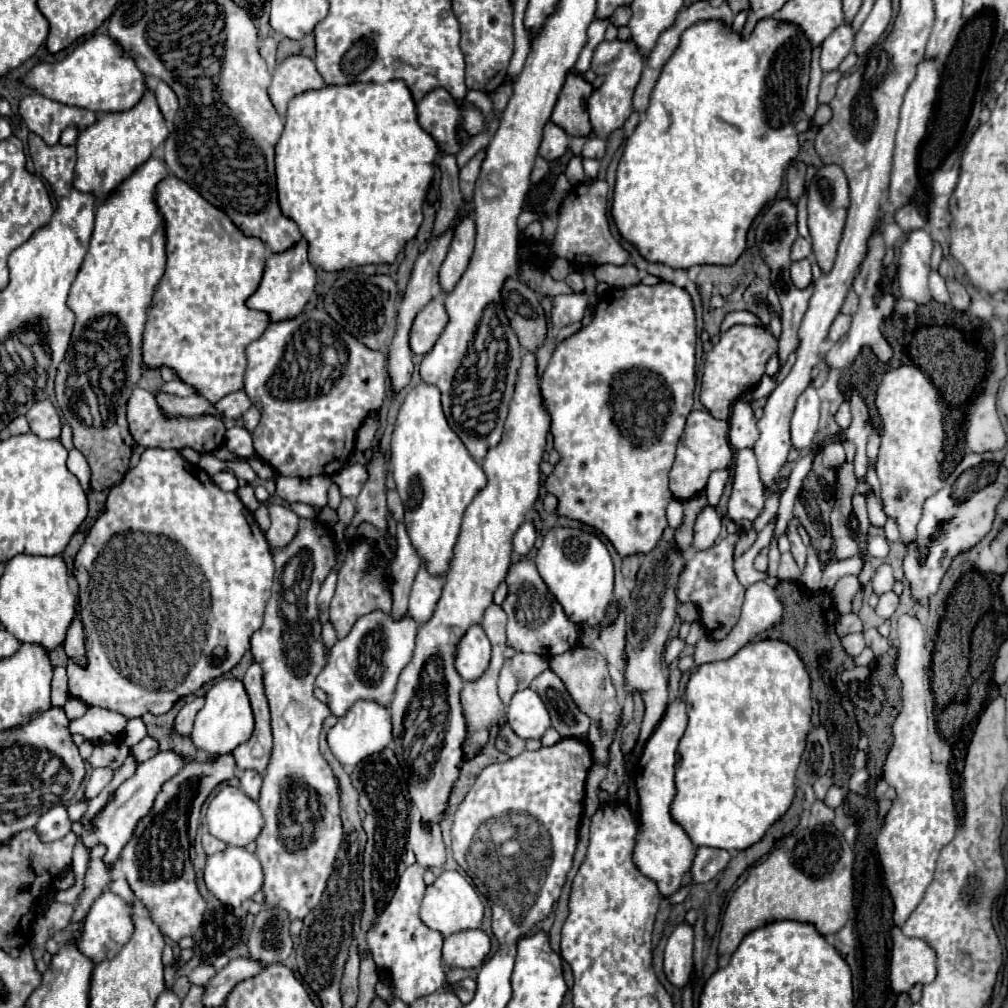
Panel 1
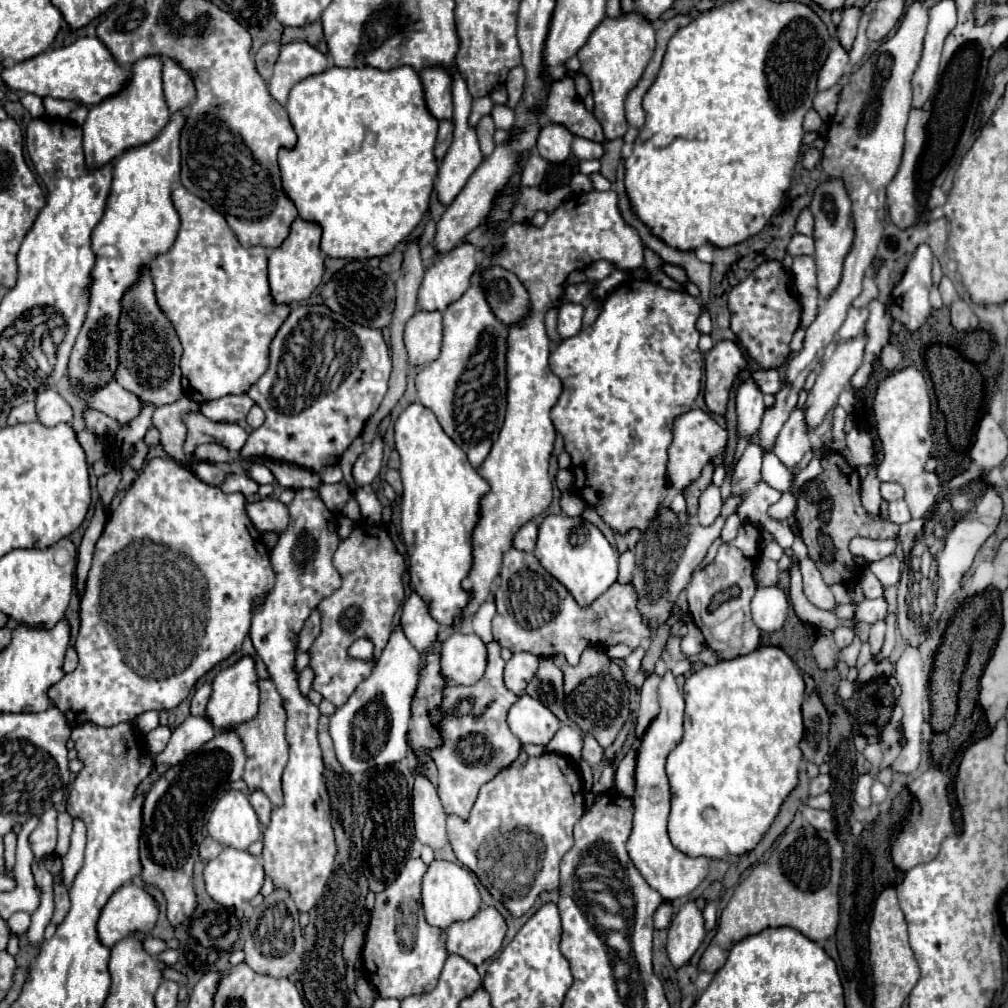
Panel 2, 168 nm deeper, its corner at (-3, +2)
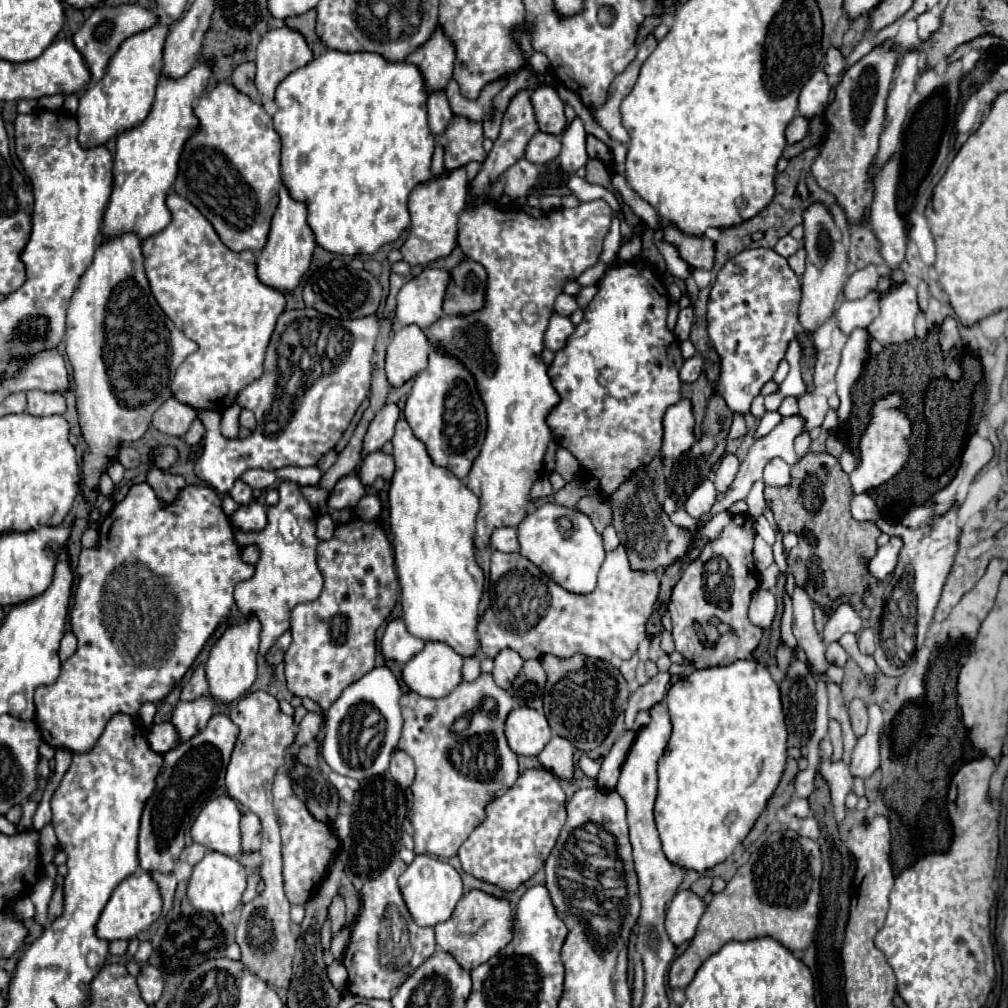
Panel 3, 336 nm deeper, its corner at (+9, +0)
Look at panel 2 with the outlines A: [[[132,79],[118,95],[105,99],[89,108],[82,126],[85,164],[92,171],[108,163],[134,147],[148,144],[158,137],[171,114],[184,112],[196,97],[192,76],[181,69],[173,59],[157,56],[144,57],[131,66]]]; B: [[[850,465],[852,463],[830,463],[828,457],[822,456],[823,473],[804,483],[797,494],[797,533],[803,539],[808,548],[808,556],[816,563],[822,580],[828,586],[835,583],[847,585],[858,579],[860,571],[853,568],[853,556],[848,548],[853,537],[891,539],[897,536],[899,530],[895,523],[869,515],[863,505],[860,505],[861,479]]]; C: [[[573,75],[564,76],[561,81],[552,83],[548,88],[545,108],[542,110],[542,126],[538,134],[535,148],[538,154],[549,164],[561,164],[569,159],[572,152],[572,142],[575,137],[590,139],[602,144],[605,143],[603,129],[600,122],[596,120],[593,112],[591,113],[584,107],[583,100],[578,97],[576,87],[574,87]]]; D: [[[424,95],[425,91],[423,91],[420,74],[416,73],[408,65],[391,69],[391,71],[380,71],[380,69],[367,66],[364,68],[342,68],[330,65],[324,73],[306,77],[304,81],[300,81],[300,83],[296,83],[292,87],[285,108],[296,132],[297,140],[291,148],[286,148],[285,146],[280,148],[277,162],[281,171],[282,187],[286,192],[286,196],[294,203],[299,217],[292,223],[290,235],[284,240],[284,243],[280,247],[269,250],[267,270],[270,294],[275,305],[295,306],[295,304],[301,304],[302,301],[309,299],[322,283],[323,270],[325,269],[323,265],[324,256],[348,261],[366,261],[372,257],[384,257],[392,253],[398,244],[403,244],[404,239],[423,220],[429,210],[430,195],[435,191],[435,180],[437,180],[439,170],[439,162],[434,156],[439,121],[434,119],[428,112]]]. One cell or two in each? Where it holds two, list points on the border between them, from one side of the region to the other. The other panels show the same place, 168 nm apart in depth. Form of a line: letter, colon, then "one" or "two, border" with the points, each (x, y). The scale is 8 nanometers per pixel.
A: two, border (162, 59), (162, 91), (168, 110), (171, 113)
B: one
C: two, border (544, 121), (562, 124), (575, 136)
D: two, border (299, 217), (309, 222), (315, 222), (319, 226), (321, 231), (319, 248), (324, 255)

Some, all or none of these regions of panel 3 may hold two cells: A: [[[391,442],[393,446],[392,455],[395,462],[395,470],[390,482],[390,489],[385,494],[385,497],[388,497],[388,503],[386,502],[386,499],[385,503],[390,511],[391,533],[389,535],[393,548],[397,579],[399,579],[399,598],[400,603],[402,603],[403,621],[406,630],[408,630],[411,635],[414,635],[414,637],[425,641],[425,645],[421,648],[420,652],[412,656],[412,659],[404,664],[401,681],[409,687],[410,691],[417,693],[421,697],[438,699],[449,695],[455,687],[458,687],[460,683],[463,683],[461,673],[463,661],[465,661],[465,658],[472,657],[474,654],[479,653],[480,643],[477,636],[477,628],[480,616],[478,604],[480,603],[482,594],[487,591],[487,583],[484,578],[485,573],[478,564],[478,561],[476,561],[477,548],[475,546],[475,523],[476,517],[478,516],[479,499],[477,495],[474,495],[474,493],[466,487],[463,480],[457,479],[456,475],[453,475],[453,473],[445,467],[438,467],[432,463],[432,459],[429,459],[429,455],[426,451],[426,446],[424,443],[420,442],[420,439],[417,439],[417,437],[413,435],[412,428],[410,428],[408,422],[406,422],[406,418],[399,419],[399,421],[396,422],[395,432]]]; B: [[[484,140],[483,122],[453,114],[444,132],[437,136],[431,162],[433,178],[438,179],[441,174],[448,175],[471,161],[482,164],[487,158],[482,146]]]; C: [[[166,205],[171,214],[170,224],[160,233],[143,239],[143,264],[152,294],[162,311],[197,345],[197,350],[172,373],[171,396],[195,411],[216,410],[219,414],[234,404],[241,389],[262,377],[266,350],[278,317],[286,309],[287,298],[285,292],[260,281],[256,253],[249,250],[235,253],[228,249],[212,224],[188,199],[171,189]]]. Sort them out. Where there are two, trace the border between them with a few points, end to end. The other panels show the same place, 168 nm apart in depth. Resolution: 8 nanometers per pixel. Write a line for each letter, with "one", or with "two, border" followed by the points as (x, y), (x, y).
A: two, border (425, 642), (430, 640), (445, 642), (464, 658)
B: two, border (437, 144), (443, 149), (443, 173)
C: one

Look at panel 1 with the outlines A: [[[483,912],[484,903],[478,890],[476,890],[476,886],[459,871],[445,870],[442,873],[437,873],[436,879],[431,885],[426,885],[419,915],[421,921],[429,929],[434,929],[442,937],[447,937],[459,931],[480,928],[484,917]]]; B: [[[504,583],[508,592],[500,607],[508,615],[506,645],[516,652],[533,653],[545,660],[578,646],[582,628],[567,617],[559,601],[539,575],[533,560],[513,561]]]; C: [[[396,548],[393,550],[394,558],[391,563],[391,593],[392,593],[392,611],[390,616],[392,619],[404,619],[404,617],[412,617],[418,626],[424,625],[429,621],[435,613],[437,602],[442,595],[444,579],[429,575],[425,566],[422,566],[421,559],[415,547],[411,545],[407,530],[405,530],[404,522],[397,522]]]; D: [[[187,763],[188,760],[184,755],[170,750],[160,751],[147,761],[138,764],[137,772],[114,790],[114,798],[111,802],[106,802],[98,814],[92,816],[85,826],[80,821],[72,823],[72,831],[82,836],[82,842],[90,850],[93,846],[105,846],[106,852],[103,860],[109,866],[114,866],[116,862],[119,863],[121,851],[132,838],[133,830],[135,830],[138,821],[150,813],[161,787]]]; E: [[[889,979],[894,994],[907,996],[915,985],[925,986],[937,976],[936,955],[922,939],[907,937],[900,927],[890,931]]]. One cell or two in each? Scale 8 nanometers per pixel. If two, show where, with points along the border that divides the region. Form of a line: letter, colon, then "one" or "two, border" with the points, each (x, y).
A: one
B: one
C: two, border (422, 566), (416, 572), (411, 585), (407, 600), (407, 615)
D: one
E: one

